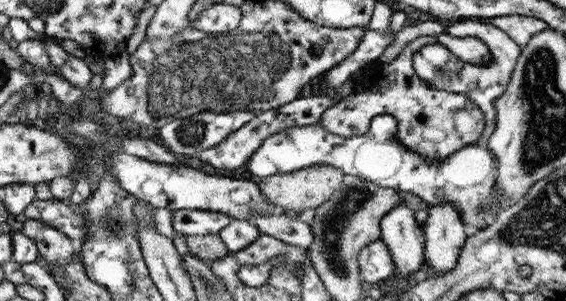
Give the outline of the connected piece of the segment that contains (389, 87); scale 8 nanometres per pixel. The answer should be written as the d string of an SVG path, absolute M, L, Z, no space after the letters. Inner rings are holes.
M447 31L441 35L423 35L418 41L406 43L391 63L377 63L367 69L367 73L354 85L354 90L325 110L319 123L329 133L351 138L368 133L376 115L396 116L398 142L427 161L448 159L462 147L477 143L486 127L486 117L481 108L468 96L434 88L417 75L416 54L421 47L431 44L441 44L461 61L473 66L484 68L492 60L491 49L476 37L455 37Z

